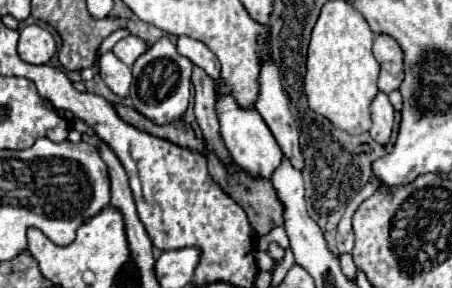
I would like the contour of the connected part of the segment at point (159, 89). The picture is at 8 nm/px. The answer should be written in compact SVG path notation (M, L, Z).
M162 37L132 65L134 79L130 85L130 99L134 109L158 125L168 125L170 121L180 119L190 103L190 73L192 61L182 57L168 37Z

